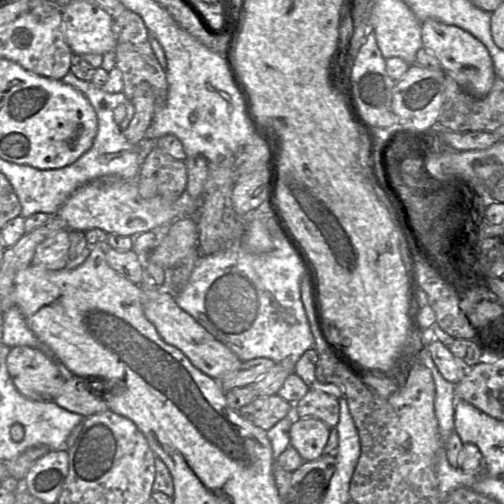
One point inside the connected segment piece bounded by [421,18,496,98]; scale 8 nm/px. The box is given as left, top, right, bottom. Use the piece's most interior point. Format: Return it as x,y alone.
462,56

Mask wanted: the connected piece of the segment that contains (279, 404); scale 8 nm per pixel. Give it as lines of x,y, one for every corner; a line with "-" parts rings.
277,394
258,396
250,404
240,408
238,413
244,420
267,432
288,415
292,405
294,404

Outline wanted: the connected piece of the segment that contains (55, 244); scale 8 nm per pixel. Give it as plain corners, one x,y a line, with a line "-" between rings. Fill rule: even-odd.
64,229
41,242
35,249
32,264
50,270
64,269
69,259
69,229

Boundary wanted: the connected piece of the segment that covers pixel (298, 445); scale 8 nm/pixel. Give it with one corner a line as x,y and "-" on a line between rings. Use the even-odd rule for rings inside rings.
301,418
293,422
290,431
290,446
304,462
318,459
327,444
330,428
316,418

